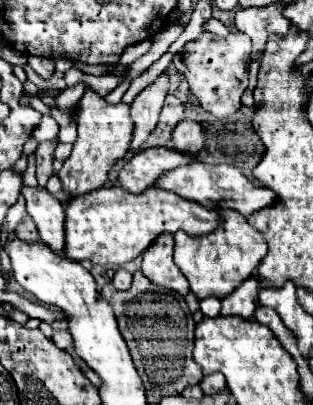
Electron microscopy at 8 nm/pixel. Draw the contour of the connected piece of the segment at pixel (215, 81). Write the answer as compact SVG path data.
M202 33L194 41L186 43L182 53L174 55L176 69L188 79L192 93L200 99L200 105L218 119L230 117L242 107L240 97L248 87L246 59L250 55L250 47L250 37L244 33L230 33L228 37Z

